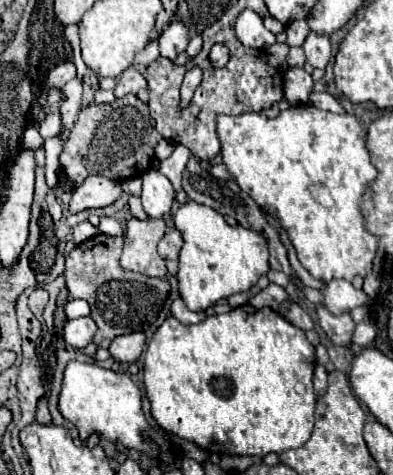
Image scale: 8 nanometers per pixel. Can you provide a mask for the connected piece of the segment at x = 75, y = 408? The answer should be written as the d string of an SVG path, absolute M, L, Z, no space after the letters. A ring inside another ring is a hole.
M76 360L68 362L66 366L64 384L60 392L60 412L78 428L80 438L86 440L90 434L98 434L106 440L120 440L126 448L144 452L150 458L158 458L162 452L170 452L172 444L164 434L154 432L148 426L140 400L142 392L128 374L120 374L114 370L100 368L98 364L84 364ZM148 438L152 438L152 444L148 442Z

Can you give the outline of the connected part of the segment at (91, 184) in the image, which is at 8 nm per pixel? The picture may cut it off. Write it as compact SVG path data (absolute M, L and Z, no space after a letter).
M88 176L84 184L80 184L70 202L70 212L82 212L88 208L104 208L116 202L122 194L122 188L118 182L112 182L104 176Z

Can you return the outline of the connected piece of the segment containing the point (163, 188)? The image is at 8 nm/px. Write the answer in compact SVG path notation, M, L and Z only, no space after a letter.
M154 170L142 174L142 206L150 218L162 218L170 212L174 202L174 188L170 180Z

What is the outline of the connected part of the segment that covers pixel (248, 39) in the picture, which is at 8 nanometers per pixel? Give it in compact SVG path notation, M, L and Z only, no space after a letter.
M244 10L238 16L236 36L244 46L256 48L256 50L268 50L276 42L276 36L270 30L266 30L266 26L262 24L262 18L252 10Z

